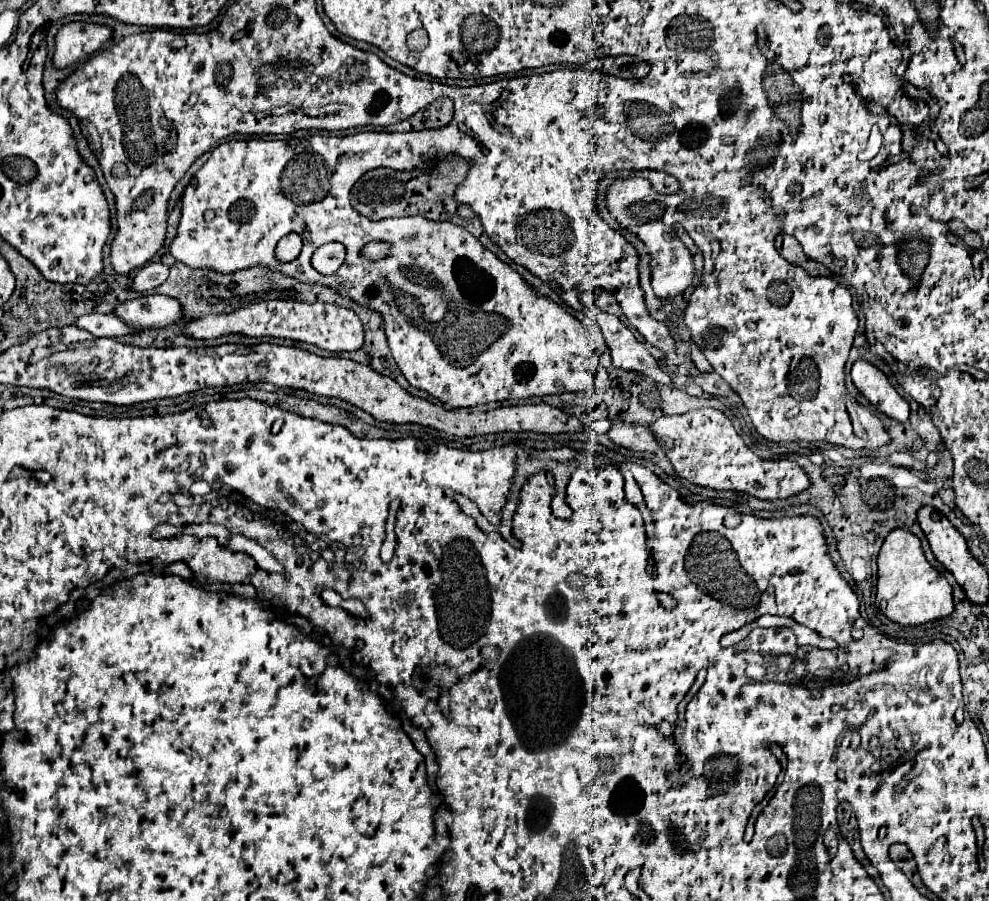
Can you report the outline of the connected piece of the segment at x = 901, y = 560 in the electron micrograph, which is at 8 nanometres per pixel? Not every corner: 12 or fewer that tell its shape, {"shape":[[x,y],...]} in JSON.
{"shape":[[890,531],[876,601],[900,625],[954,611],[920,539]]}

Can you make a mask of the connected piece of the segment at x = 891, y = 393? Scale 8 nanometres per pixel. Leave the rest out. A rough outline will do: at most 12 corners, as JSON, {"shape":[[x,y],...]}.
{"shape":[[860,359],[850,375],[872,407],[900,423],[910,405],[880,369]]}

